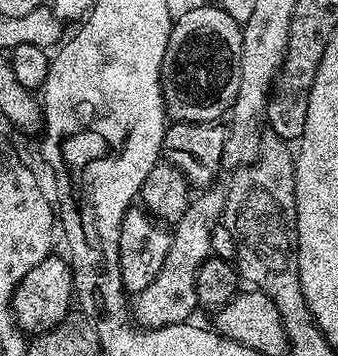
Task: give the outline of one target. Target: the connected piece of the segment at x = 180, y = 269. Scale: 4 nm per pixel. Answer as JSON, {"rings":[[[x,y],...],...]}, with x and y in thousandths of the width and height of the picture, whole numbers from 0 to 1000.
{"rings":[[[609,537],[598,556],[577,562],[550,601],[512,635],[503,669],[503,702],[485,728],[485,750],[473,750],[473,772],[426,806],[426,817],[393,826],[391,890],[417,921],[470,924],[500,913],[533,913],[565,899],[574,865],[589,865],[592,820],[583,801],[589,750],[624,719],[621,660],[624,626],[657,607],[663,553],[654,539]]]}

